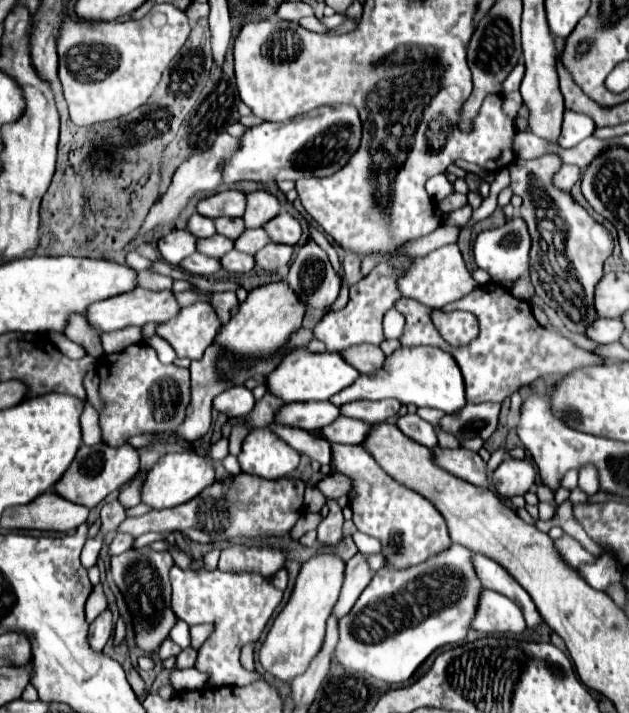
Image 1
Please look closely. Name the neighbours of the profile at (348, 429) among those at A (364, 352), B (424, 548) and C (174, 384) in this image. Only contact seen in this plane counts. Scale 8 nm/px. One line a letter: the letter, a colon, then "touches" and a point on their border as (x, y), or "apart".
A: apart
B: touches (345, 443)
C: apart

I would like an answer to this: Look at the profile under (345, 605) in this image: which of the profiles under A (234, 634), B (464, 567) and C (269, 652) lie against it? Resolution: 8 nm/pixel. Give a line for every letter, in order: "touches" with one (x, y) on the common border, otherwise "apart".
A: apart
B: touches (357, 598)
C: touches (339, 590)

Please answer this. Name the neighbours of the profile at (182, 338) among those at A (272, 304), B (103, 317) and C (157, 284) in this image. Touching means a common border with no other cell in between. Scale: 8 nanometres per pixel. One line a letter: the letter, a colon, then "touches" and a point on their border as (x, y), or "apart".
A: touches (217, 333)
B: touches (169, 318)
C: apart

